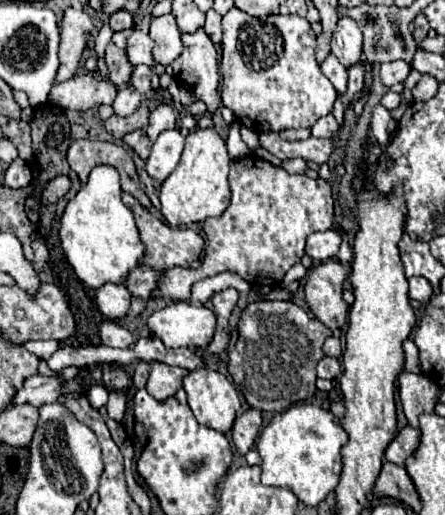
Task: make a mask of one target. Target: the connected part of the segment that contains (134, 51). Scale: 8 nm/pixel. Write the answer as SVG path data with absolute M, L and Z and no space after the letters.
M136 26L128 38L128 58L134 66L146 64L150 68L156 66L156 60L152 56L152 40L148 36L146 26Z

